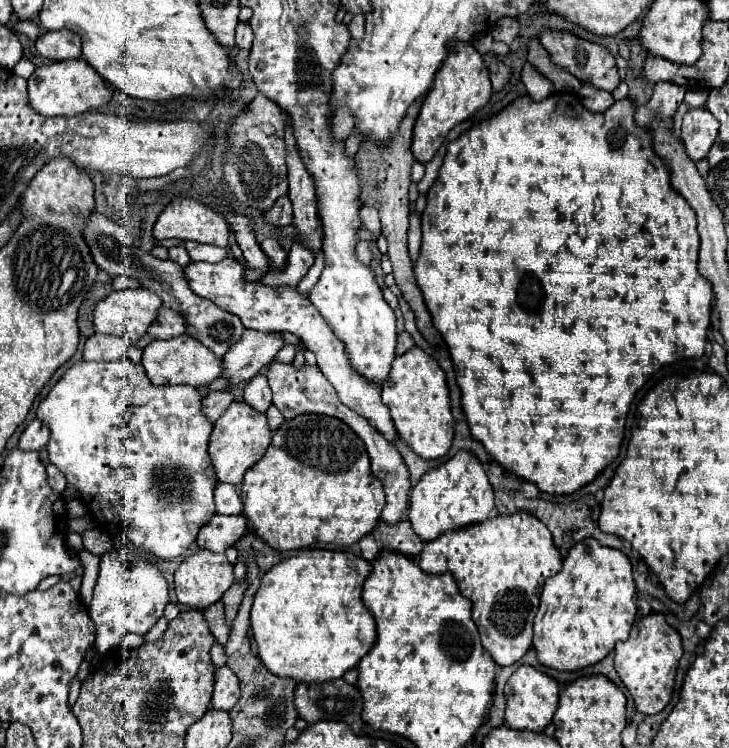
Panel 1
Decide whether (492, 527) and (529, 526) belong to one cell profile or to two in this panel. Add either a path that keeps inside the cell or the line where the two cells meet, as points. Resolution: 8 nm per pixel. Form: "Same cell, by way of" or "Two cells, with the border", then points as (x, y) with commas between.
Same cell, by way of (507, 549), (520, 542)

